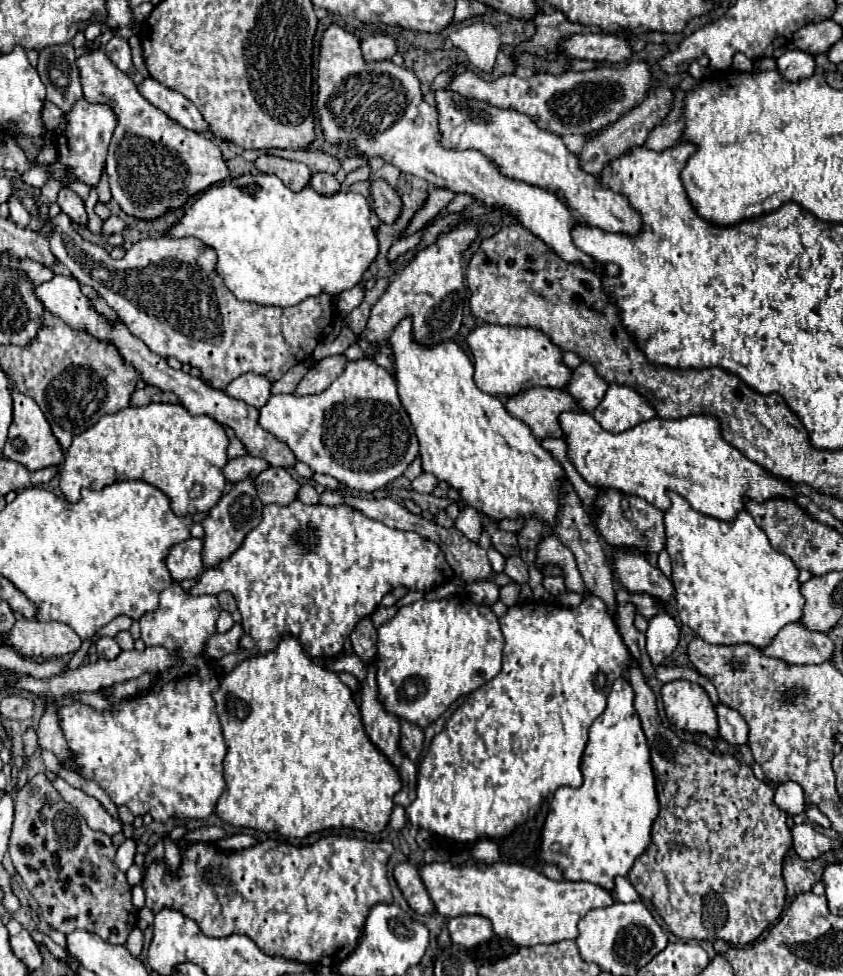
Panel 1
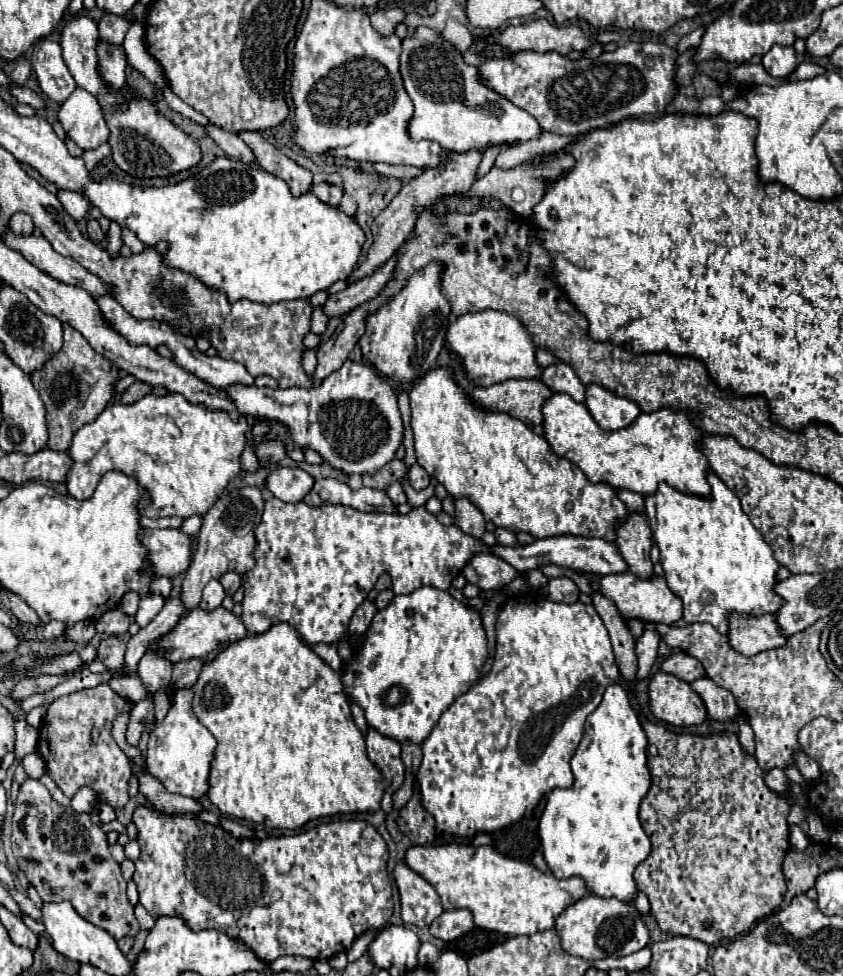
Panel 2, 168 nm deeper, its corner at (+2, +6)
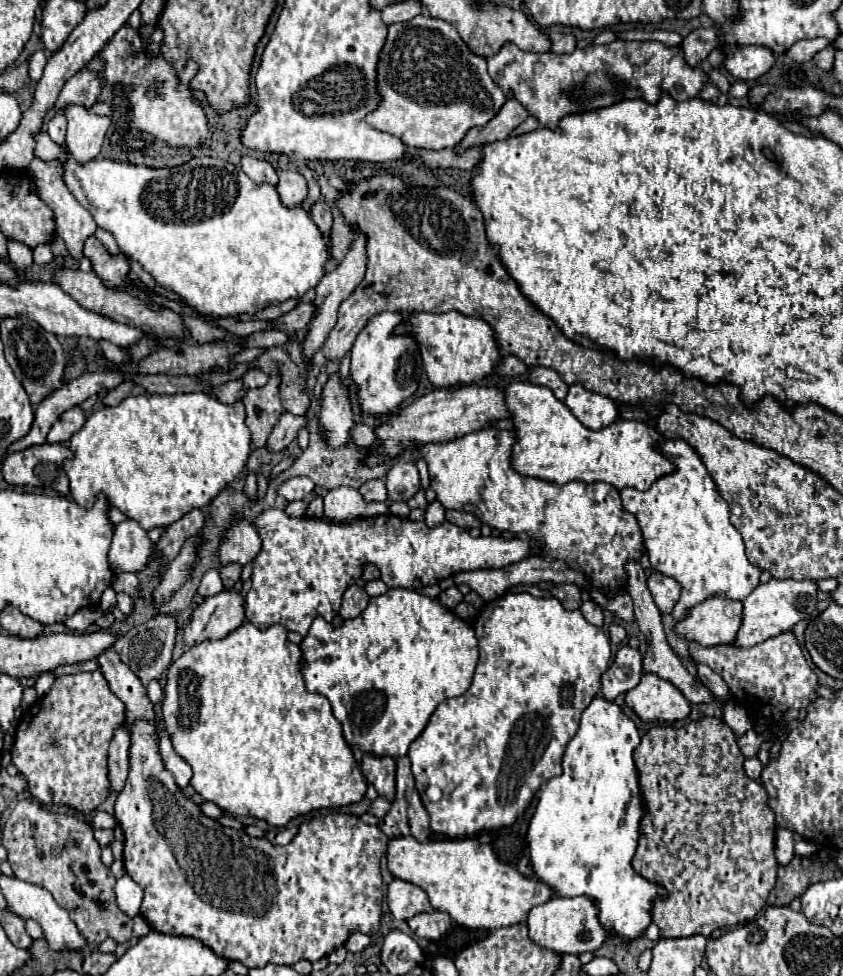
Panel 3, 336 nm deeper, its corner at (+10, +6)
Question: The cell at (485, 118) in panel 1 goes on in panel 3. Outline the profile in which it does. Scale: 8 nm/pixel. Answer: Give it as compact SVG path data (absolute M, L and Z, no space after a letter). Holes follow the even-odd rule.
M426 14L388 26L388 38L376 66L376 90L380 90L380 106L368 114L368 124L400 138L410 148L424 150L442 150L460 144L472 126L488 124L506 102L500 86L492 82L486 70L486 58L472 54L452 24Z

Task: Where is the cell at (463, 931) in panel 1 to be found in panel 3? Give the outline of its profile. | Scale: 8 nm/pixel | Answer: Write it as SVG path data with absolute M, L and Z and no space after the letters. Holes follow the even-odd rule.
M430 912L430 914L416 914L408 920L408 928L416 934L416 936L422 936L422 938L428 938L428 940L438 940L448 928L450 928L452 920L446 912Z

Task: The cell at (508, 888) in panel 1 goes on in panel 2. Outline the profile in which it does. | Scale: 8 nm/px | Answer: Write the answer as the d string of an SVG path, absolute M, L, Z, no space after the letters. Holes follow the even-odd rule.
M412 846L406 852L406 864L436 888L444 910L468 908L478 928L506 936L530 936L552 930L556 918L568 906L590 894L582 878L558 880L528 862L502 856L492 846Z

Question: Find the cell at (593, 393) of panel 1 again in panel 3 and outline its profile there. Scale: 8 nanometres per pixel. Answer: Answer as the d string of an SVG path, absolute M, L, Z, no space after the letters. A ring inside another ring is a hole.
M542 366L530 370L530 382L550 388L558 400L564 400L566 394L568 394L568 386L560 380L560 376L554 370L548 370L548 368L542 368Z

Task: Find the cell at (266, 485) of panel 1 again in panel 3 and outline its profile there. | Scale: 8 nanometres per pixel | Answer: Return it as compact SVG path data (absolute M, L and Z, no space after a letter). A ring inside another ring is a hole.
M290 478L290 480L286 480L282 486L280 486L280 490L278 490L278 494L284 498L284 500L288 500L288 502L292 502L292 500L302 500L306 494L310 494L312 490L314 490L316 486L314 486L314 482L310 480L310 478Z

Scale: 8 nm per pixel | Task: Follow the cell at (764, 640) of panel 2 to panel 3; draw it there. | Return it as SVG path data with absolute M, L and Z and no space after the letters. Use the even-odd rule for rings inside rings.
M716 596L692 606L688 616L674 624L674 632L702 646L718 646L734 642L740 622L742 602Z

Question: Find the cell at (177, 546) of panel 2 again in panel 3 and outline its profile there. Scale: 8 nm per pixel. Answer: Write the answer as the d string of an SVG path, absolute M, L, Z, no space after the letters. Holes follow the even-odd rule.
M124 520L120 524L114 524L114 536L112 546L108 554L110 568L120 572L138 572L154 554L154 544L148 538L148 532L134 520Z

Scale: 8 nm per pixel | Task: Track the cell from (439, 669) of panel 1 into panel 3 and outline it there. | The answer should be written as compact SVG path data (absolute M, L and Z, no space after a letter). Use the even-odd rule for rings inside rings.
M390 588L386 594L370 598L360 616L344 620L340 626L332 626L318 616L304 636L300 650L304 662L300 672L306 690L330 700L332 714L342 724L344 740L352 750L362 750L378 758L400 758L400 754L406 754L408 746L426 728L436 706L468 690L478 662L478 640L472 624L458 618L438 600L404 588Z

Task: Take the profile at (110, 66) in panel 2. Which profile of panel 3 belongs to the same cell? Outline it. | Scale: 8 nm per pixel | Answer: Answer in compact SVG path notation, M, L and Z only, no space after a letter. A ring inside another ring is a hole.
M82 68L78 70L66 84L64 88L60 90L60 96L54 104L56 110L64 110L72 104L78 104L78 106L86 106L90 108L96 100L98 100L98 94L100 94L100 80L98 80L98 74Z

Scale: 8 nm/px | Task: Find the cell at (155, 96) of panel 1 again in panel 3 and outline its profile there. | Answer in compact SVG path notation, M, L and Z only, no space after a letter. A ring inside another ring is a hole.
M242 156L242 170L256 182L256 184L272 184L276 186L278 182L278 174L274 170L274 166L266 160L260 160L256 156Z

